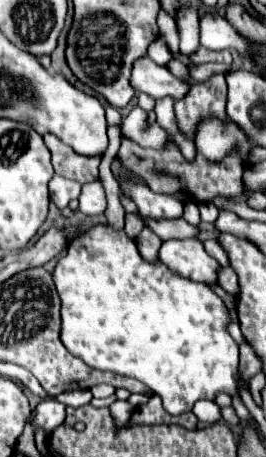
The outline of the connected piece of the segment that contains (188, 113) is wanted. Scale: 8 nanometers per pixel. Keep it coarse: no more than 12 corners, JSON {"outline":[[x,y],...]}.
{"outline":[[220,75],[190,87],[176,103],[178,127],[194,139],[204,117],[226,119]]}

